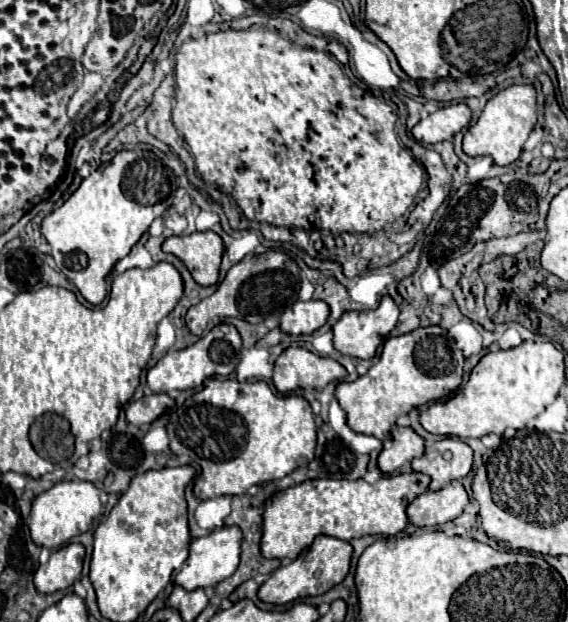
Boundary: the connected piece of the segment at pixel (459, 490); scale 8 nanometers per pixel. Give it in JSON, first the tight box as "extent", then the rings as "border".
{"extent":[407,480,469,526],"border":[[[455,480],[443,490],[437,492],[427,490],[425,494],[417,496],[407,506],[407,514],[409,520],[417,526],[439,526],[461,516],[467,504],[469,504],[469,496],[463,484]]]}

